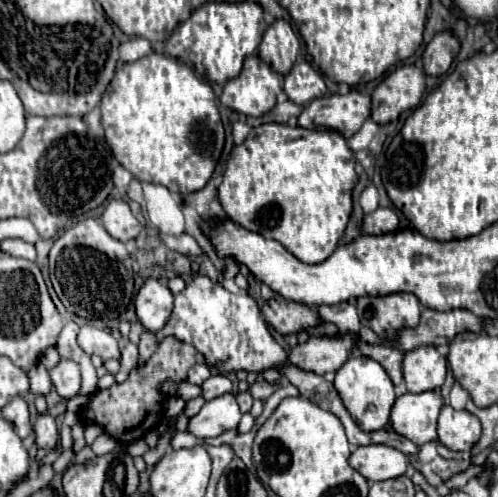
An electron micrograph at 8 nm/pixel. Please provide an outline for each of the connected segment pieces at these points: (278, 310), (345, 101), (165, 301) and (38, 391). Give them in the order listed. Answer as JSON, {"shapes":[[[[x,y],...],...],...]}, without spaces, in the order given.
{"shapes":[[[[268,299],[262,307],[262,317],[266,325],[274,327],[280,335],[292,335],[310,327],[316,327],[322,323],[322,317],[318,315],[316,307],[296,303],[296,301],[284,301],[284,299]]],[[[350,91],[348,95],[324,95],[304,107],[298,115],[298,127],[334,129],[350,139],[370,117],[370,105],[370,97],[358,91]]],[[[148,279],[140,287],[134,299],[136,315],[140,323],[154,333],[162,329],[172,313],[172,301],[174,301],[174,295],[166,285],[162,285],[158,279]]],[[[42,363],[30,369],[28,377],[30,377],[30,391],[34,395],[48,395],[52,391],[52,379],[48,377],[48,369]]]]}

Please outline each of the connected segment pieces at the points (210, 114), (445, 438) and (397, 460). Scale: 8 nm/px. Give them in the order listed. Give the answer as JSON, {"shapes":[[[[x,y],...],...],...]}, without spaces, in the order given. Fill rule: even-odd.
{"shapes":[[[[156,53],[142,57],[136,63],[124,63],[110,81],[100,109],[104,137],[112,147],[112,155],[138,181],[158,183],[174,193],[188,195],[200,191],[212,177],[214,161],[220,157],[224,147],[224,125],[220,121],[212,87],[200,81],[190,67],[176,63],[172,57]]],[[[444,405],[438,417],[438,439],[442,445],[454,451],[470,451],[478,441],[482,429],[476,415],[468,411],[456,411]]],[[[366,445],[358,447],[348,463],[368,481],[384,481],[394,479],[406,473],[408,457],[394,447],[388,445]]]]}

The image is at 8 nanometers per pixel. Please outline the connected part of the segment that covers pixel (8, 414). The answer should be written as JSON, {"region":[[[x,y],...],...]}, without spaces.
{"region":[[[14,397],[14,399],[2,409],[2,417],[8,419],[8,421],[14,425],[14,429],[16,429],[16,433],[18,433],[20,439],[24,439],[24,437],[32,431],[30,415],[28,415],[28,405],[26,405],[26,401],[24,401],[22,397]]]}

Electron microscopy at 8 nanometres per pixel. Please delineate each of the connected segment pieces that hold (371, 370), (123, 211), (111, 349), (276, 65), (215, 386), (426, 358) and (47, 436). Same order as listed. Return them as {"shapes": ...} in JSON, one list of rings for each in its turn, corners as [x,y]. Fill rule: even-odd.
{"shapes":[[[[352,353],[348,357],[348,361],[336,371],[334,387],[340,393],[344,407],[348,409],[348,413],[352,415],[352,419],[356,421],[356,425],[362,431],[370,433],[370,431],[384,429],[388,425],[390,409],[396,401],[396,395],[394,395],[394,385],[392,385],[390,377],[386,375],[386,371],[382,369],[380,363],[372,361],[370,357],[360,355],[360,353],[356,353],[356,355]]],[[[122,199],[110,201],[106,205],[106,209],[102,213],[102,223],[104,223],[106,231],[122,243],[126,243],[130,239],[136,239],[138,233],[140,233],[138,219],[132,215],[128,203],[122,201]]],[[[84,325],[78,335],[78,345],[84,349],[84,353],[98,355],[102,361],[106,359],[120,359],[120,347],[112,333],[98,329],[94,325]]],[[[278,19],[266,29],[260,43],[260,57],[276,73],[288,75],[298,57],[298,51],[300,51],[300,41],[292,31],[290,23]]],[[[214,375],[210,377],[208,381],[204,381],[202,385],[202,397],[204,401],[210,401],[210,399],[216,399],[224,393],[230,393],[232,391],[232,383],[226,375]]],[[[422,345],[404,353],[404,381],[410,393],[434,391],[446,377],[446,357],[434,345]]],[[[48,413],[36,417],[34,431],[36,431],[36,445],[38,447],[42,447],[46,451],[58,447],[58,427],[56,427],[56,421]]]]}

